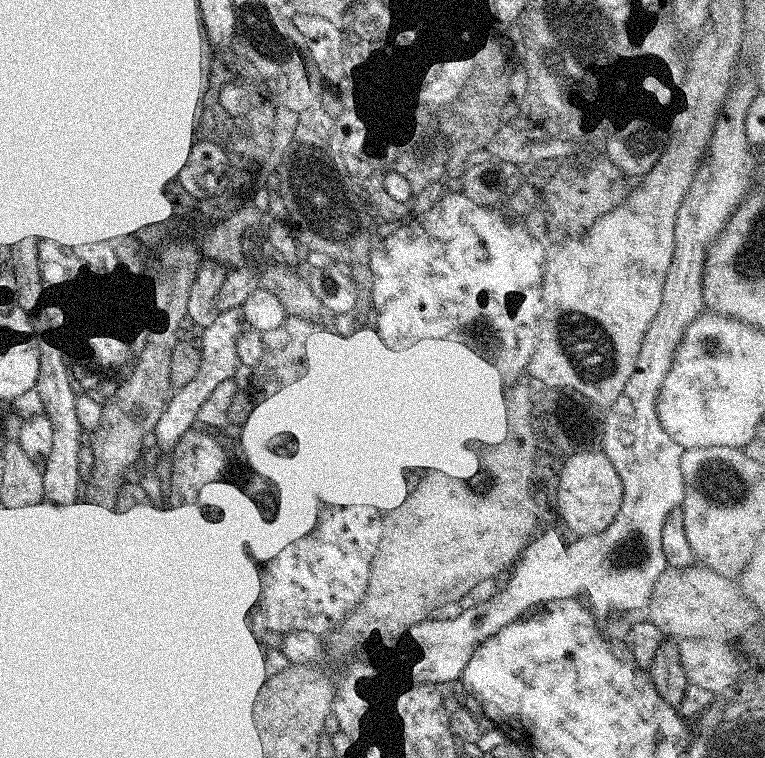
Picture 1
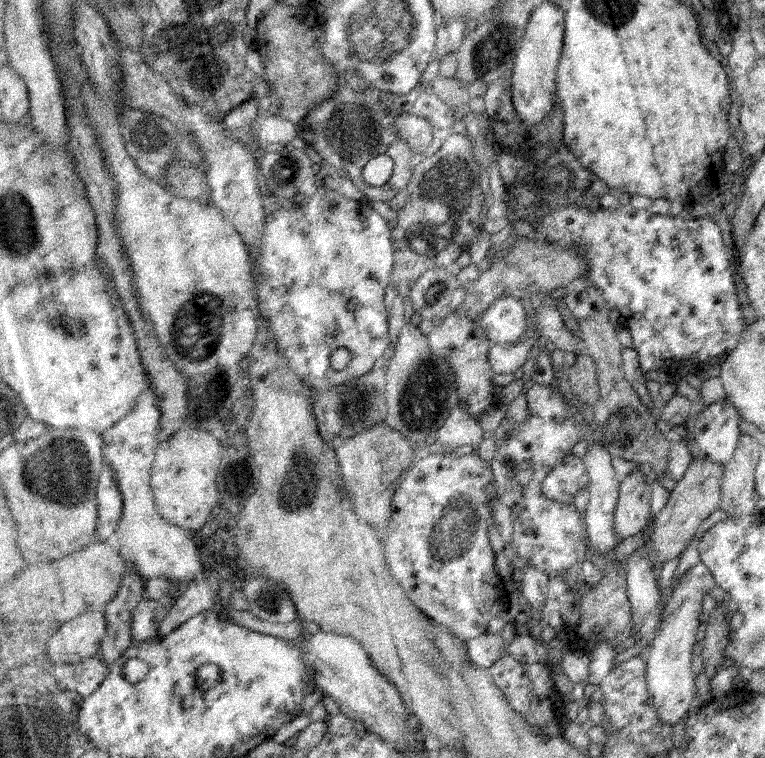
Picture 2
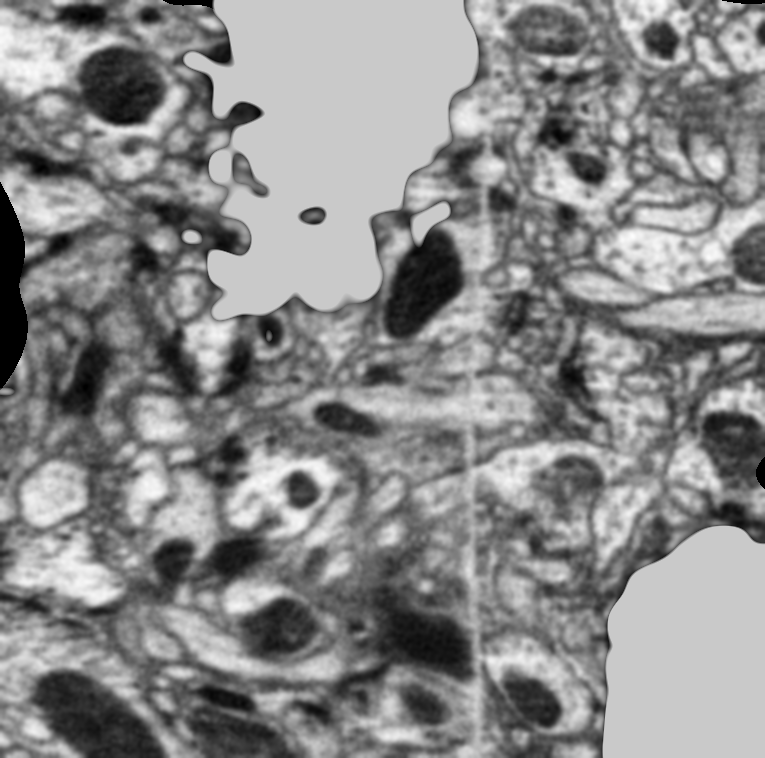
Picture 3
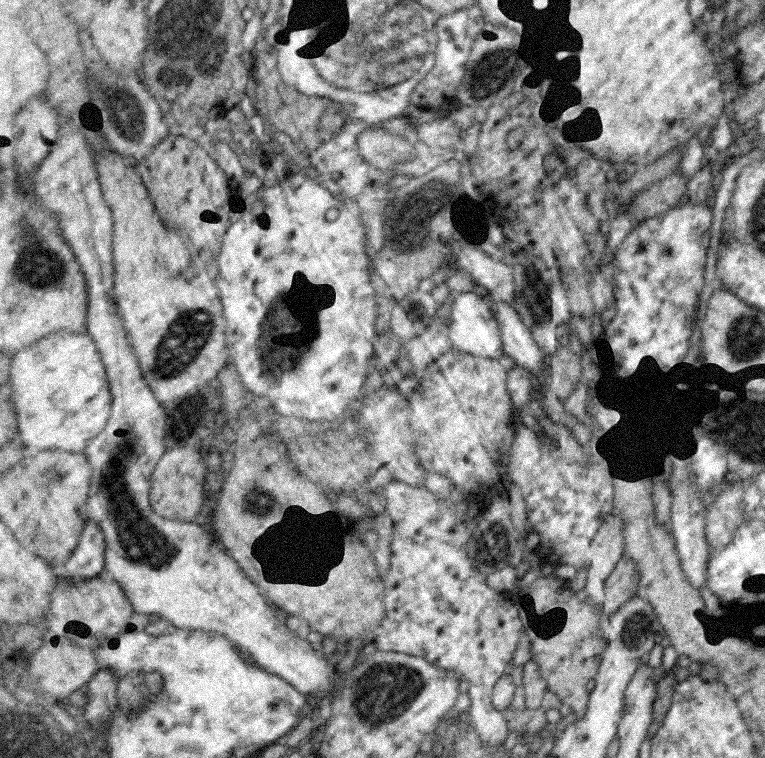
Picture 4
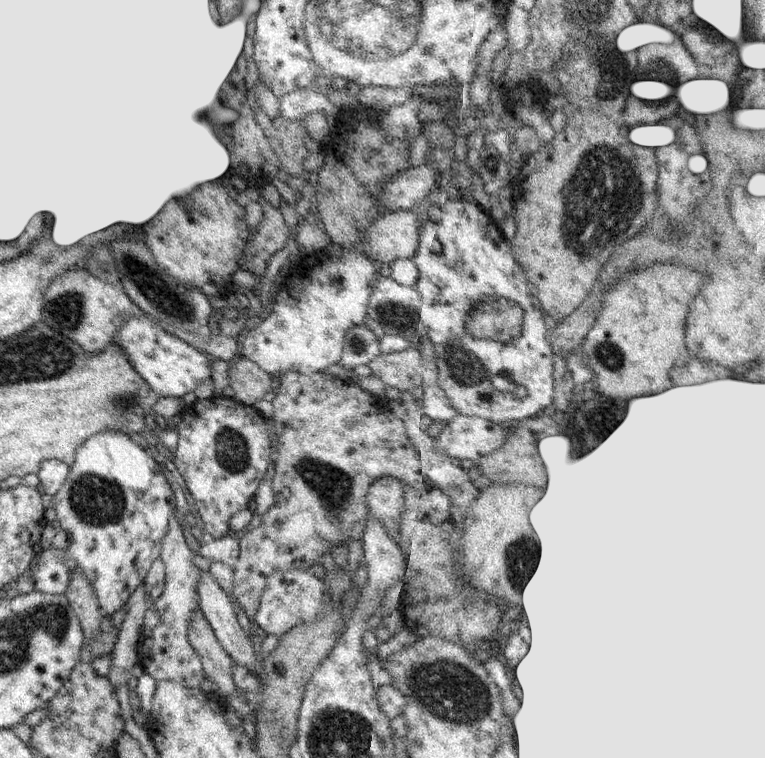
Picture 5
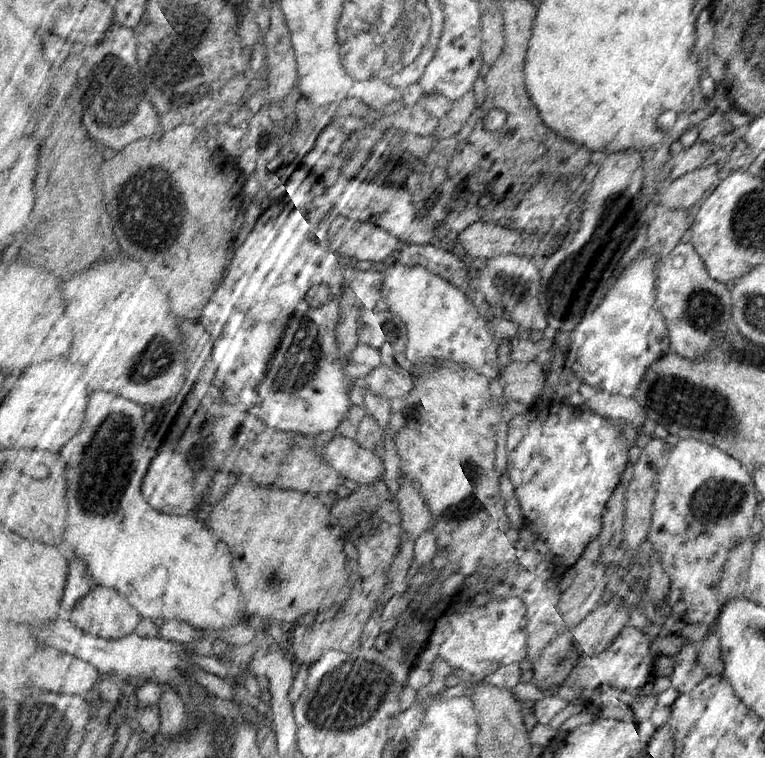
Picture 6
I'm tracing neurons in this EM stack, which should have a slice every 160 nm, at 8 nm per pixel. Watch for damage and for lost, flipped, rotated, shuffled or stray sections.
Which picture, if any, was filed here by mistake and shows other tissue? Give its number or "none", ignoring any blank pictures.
3

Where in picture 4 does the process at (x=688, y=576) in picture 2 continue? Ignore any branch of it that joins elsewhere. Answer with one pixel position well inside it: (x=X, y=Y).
(x=635, y=723)

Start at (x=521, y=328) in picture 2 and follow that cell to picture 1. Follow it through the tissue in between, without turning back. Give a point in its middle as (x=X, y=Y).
(x=262, y=312)

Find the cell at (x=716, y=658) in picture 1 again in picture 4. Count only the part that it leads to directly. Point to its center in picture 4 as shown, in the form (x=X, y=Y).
(x=59, y=669)

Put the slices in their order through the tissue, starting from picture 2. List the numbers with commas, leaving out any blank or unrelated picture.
2, 1, 4, 6, 5

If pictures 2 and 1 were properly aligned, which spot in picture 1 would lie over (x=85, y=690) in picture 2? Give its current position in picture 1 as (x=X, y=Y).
(x=687, y=705)

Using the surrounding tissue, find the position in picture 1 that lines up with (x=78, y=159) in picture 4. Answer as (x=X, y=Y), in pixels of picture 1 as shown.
(x=722, y=167)

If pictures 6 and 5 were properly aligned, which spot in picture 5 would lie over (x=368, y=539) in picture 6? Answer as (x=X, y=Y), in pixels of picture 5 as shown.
(x=428, y=519)

